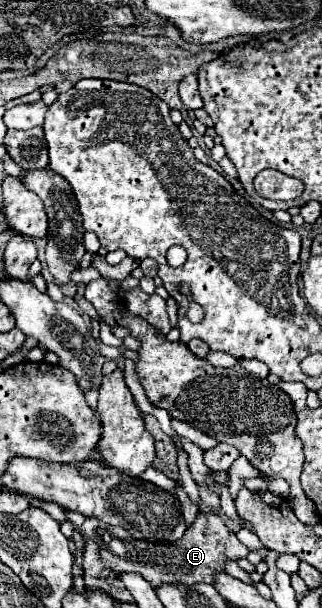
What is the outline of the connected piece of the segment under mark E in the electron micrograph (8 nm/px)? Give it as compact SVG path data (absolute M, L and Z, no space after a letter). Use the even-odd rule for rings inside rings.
M200 512L196 522L184 532L182 540L166 546L156 546L144 540L136 540L128 536L124 528L112 528L108 524L102 524L102 520L86 518L84 524L76 526L76 530L90 542L100 546L100 556L106 568L114 572L136 572L142 574L154 588L166 582L172 584L196 584L206 582L212 584L214 572L224 570L224 560L232 558L238 560L242 556L248 556L248 548L236 538L234 532L226 528L226 524L218 518L216 512Z

